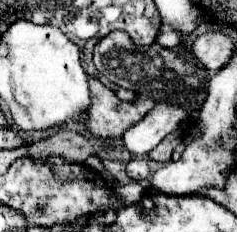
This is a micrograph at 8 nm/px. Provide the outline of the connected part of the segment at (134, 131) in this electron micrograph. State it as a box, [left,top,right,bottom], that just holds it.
[123,104,193,154]

